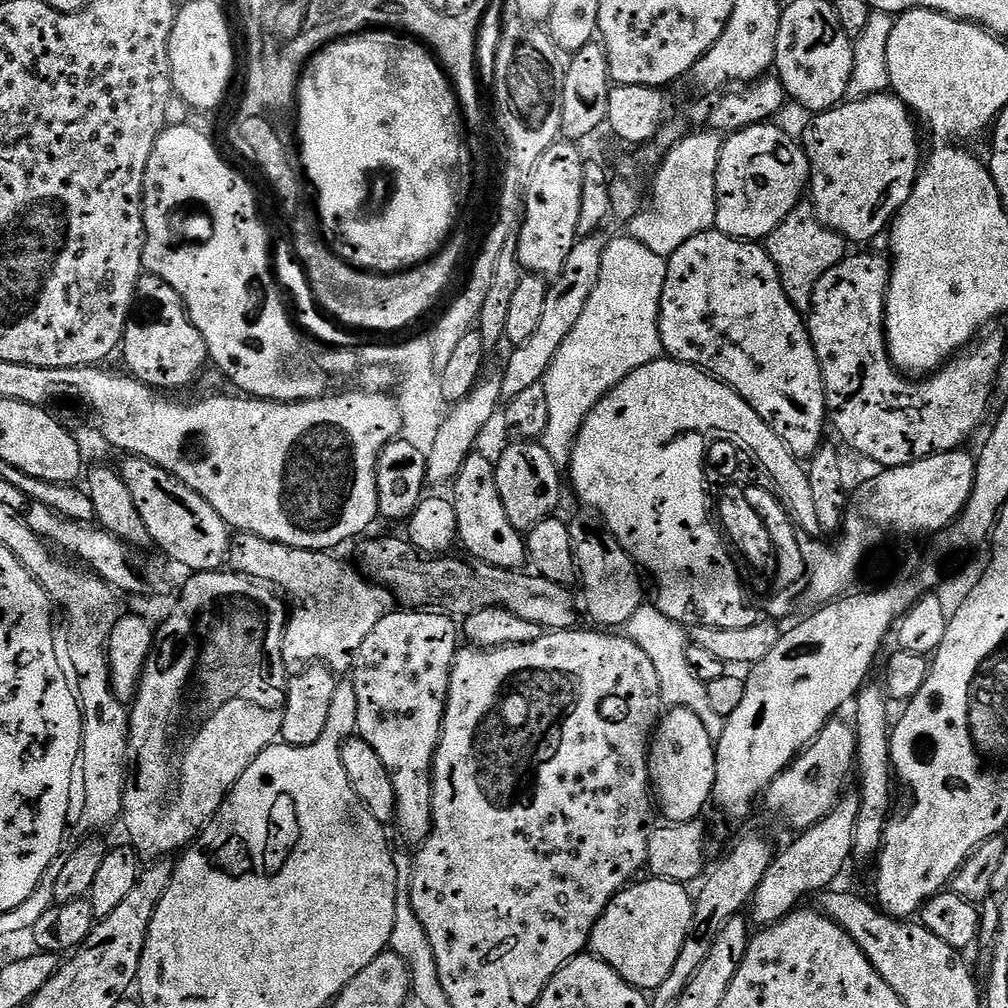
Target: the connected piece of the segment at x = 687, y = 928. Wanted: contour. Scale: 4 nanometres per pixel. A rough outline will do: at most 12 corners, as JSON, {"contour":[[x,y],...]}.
{"contour":[[647,879],[609,902],[590,952],[652,994],[692,931],[694,896]]}

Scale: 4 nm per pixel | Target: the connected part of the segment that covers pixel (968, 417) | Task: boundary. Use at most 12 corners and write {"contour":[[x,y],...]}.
{"contour":[[845,255],[806,313],[831,427],[881,469],[985,427],[989,331],[927,378],[884,336],[889,261]]}

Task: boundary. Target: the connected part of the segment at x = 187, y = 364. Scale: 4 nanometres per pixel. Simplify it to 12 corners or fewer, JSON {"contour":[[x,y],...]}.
{"contour":[[180,295],[133,300],[127,371],[149,388],[192,383],[208,347]]}

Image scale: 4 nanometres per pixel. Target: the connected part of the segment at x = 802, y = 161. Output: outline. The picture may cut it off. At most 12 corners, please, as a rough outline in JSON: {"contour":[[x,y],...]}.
{"contour":[[776,125],[722,146],[715,231],[767,241],[809,187]]}

